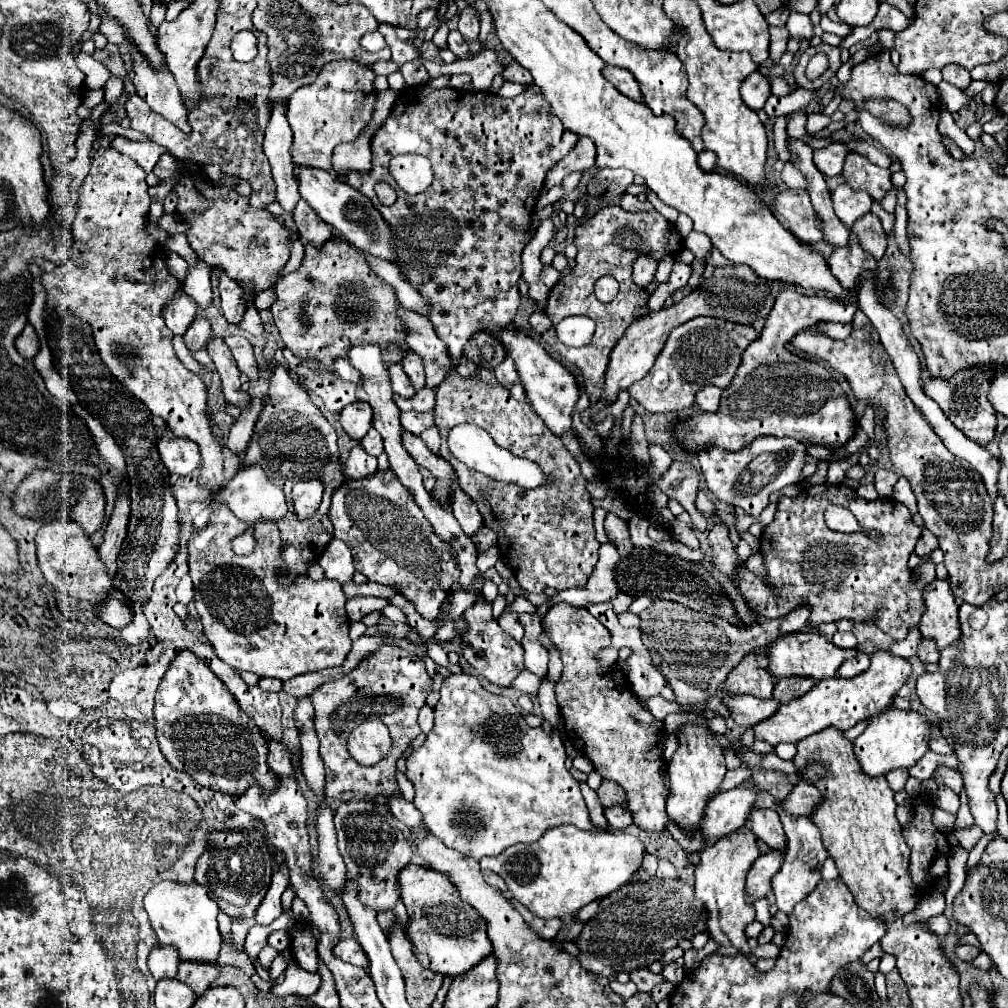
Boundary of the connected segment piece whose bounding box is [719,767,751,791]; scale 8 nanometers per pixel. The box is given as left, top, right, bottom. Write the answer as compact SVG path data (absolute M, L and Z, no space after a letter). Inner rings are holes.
M739 767L739 769L735 769L735 771L727 771L723 783L719 785L719 791L729 791L729 789L741 785L741 783L743 783L745 779L749 779L749 777L751 777L751 771L745 769L745 767Z

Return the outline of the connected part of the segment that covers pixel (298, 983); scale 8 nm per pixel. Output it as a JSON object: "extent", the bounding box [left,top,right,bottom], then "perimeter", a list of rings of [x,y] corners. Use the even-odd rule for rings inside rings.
{"extent":[271,963,321,995],"perimeter":[[[289,963],[285,969],[285,979],[281,983],[271,985],[271,993],[275,995],[313,995],[319,985],[321,978],[319,973],[307,973],[303,969],[299,969],[299,965]]]}

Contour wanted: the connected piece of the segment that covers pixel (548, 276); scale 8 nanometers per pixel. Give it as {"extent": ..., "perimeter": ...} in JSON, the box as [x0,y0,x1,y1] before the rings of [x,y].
{"extent":[541,265,561,289],"perimeter":[[[547,265],[547,267],[543,267],[543,273],[541,273],[541,281],[549,287],[549,289],[553,289],[555,285],[557,285],[557,281],[561,279],[561,273],[559,271],[555,271],[551,265]]]}

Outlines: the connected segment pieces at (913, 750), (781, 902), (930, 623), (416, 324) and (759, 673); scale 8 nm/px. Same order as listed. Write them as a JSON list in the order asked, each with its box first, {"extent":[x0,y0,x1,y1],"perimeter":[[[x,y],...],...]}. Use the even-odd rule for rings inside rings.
[{"extent":[853,709,931,777],"perimeter":[[[891,709],[879,717],[873,717],[867,729],[853,741],[853,751],[863,773],[869,777],[879,777],[887,775],[893,769],[915,765],[927,753],[929,727],[931,727],[929,719],[925,719],[917,711]]]},{"extent":[771,803,827,913],"perimeter":[[[781,803],[777,805],[777,813],[781,817],[781,823],[783,823],[783,829],[787,835],[787,853],[785,853],[779,873],[771,879],[771,889],[775,893],[777,909],[783,913],[791,913],[791,909],[799,901],[803,901],[811,893],[811,889],[815,889],[815,885],[821,881],[821,865],[827,859],[827,849],[821,843],[819,829],[813,825],[813,821],[809,817],[789,815],[781,807]]]},{"extent":[919,579,959,649],"perimeter":[[[935,579],[923,587],[925,611],[919,623],[923,637],[935,639],[937,647],[943,649],[959,641],[959,605],[949,587],[949,579]]]},{"extent":[399,305,453,389],"perimeter":[[[399,305],[399,317],[403,317],[403,321],[407,321],[407,329],[411,329],[411,333],[407,335],[407,343],[423,359],[425,387],[435,389],[453,367],[453,361],[447,353],[447,345],[437,337],[429,319],[411,313],[401,305]]]},{"extent":[723,653,773,697],"perimeter":[[[747,653],[737,667],[733,667],[723,683],[723,695],[749,693],[755,697],[771,697],[773,679],[771,673],[759,665],[755,653]]]}]

